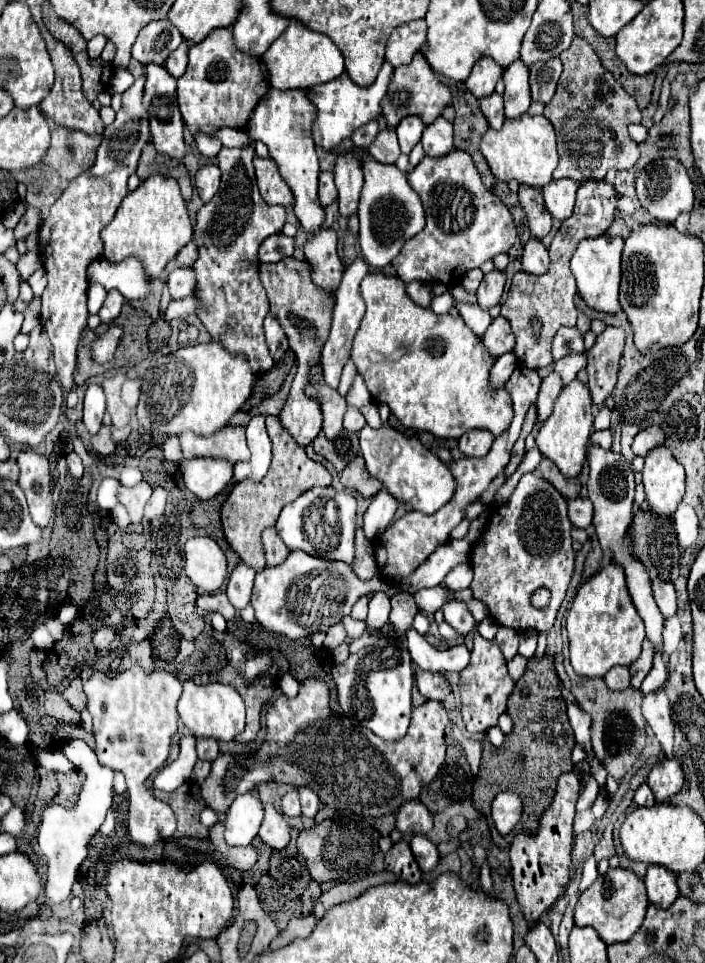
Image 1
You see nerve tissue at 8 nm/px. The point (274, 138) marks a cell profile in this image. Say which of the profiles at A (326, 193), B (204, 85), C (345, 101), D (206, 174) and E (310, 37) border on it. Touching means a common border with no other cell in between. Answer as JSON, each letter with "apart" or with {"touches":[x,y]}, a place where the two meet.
{"A":{"touches":[317,191]},"B":{"touches":[256,107]},"C":{"touches":[313,118]},"D":"apart","E":{"touches":[286,90]}}

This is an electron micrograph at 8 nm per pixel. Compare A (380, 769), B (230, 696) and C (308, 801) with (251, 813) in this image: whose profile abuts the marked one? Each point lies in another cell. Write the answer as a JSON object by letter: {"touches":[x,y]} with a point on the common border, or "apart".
{"A":{"touches":[233,800]},"B":"apart","C":"apart"}

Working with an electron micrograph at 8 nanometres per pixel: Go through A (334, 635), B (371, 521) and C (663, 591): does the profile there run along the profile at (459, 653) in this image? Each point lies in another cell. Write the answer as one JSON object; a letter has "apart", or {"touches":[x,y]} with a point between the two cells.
{"A":"apart","B":"apart","C":"apart"}

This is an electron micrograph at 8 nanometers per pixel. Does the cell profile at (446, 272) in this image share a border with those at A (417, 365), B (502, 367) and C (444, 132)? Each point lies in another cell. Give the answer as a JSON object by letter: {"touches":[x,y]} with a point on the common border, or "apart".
{"A":{"touches":[400,278]},"B":"apart","C":{"touches":[440,155]}}

